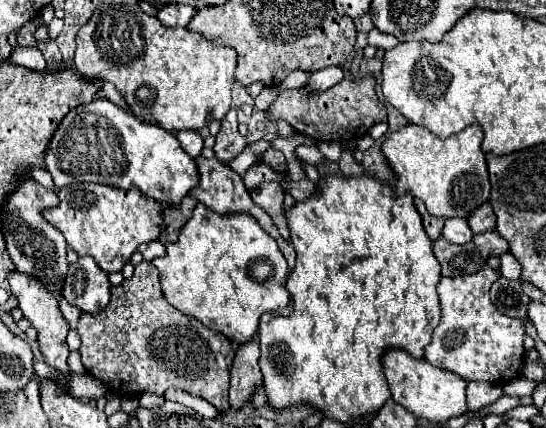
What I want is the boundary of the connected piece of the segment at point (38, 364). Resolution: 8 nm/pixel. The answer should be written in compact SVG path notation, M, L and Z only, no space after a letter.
M35 359L33 363L33 367L34 367L35 373L42 379L55 378L59 375L59 372L57 370L48 366L43 361L39 361Z

